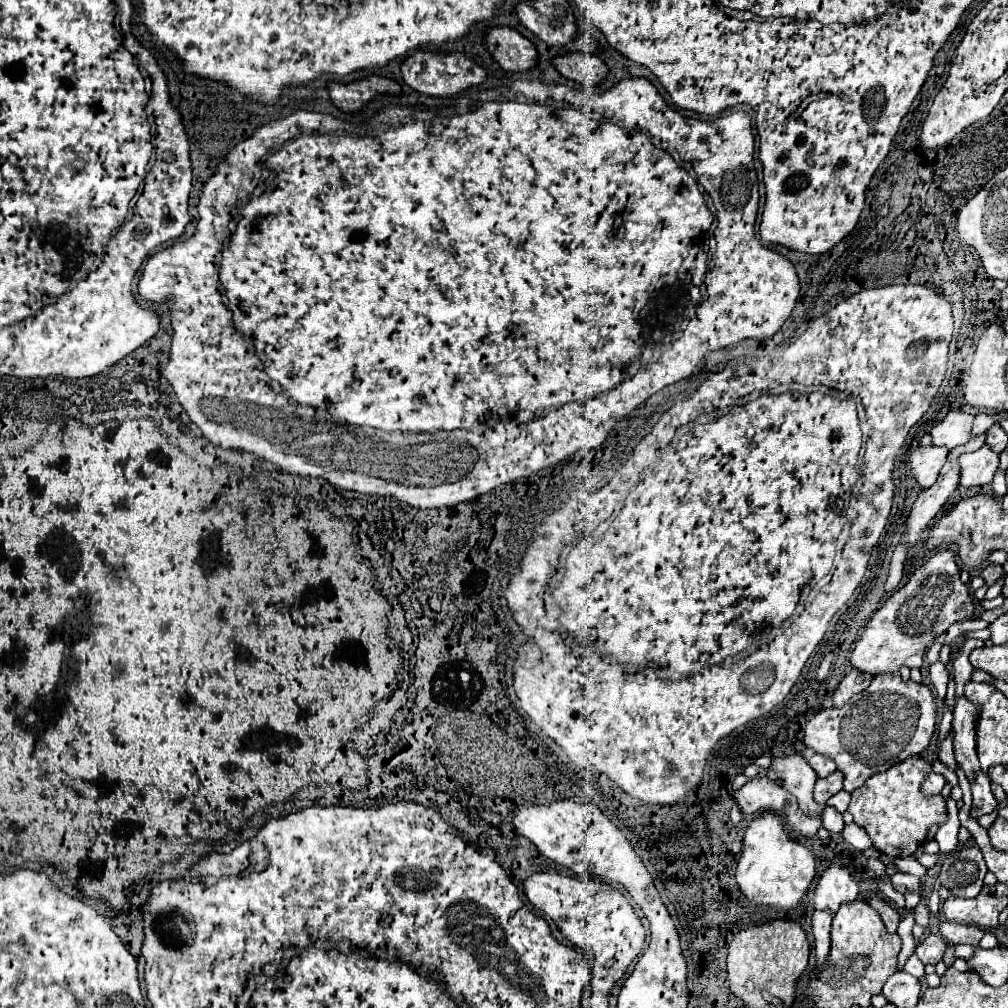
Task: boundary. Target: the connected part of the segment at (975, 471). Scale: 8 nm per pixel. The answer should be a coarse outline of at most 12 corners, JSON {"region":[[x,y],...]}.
{"region":[[989,446],[961,456],[959,484],[991,484],[999,456]]}

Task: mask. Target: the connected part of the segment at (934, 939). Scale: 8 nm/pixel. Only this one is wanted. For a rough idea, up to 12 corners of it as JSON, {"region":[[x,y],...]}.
{"region":[[929,936],[917,946],[923,964],[943,960],[947,942],[941,936]]}

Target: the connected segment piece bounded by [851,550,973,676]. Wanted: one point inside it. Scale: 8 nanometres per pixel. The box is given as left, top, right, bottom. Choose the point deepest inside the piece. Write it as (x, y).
(902, 630)

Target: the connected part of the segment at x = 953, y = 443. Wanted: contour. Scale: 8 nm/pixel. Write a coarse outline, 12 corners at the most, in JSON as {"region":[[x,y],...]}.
{"region":[[949,412],[931,430],[935,446],[957,448],[971,440],[973,416]]}

